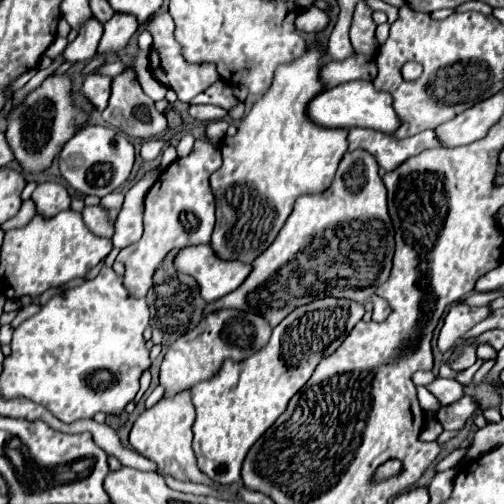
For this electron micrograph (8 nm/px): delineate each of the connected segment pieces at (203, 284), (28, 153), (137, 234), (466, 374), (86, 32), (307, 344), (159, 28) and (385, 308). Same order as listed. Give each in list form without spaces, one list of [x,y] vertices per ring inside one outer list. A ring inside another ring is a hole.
[[[190,245],[180,249],[174,257],[174,267],[178,273],[196,279],[206,303],[234,291],[252,269],[240,261],[218,259],[210,245]]]
[[[54,75],[48,77],[38,89],[34,89],[24,99],[24,103],[8,115],[6,137],[20,167],[26,173],[38,173],[52,163],[52,159],[60,153],[64,143],[76,133],[78,125],[82,125],[84,121],[86,113],[72,107],[68,75]]]
[[[158,167],[146,171],[144,177],[126,193],[124,205],[122,205],[122,209],[118,213],[118,219],[116,219],[116,233],[114,233],[114,239],[112,239],[113,247],[123,249],[142,237],[144,197],[148,195],[148,189],[154,185],[158,175],[160,175]]]
[[[478,358],[470,368],[460,373],[455,379],[463,385],[469,385],[475,375],[475,372],[481,367],[483,362],[483,359]]]
[[[90,19],[78,31],[78,37],[72,43],[68,43],[68,47],[64,49],[66,63],[78,65],[78,63],[84,63],[84,61],[96,57],[96,47],[98,47],[100,37],[102,37],[102,23],[96,19]]]
[[[326,297],[294,309],[274,327],[270,341],[246,361],[224,361],[220,375],[192,387],[196,407],[194,451],[198,467],[222,485],[240,483],[240,465],[248,449],[286,411],[292,395],[310,379],[320,359],[334,353],[354,325],[364,317],[364,307],[350,299]]]
[[[168,13],[154,15],[152,21],[148,21],[148,31],[150,31],[152,37],[154,37],[152,53],[150,53],[150,67],[152,67],[152,55],[156,53],[156,61],[160,61],[160,63],[158,63],[156,69],[152,67],[154,77],[156,77],[164,87],[174,89],[180,101],[186,101],[186,103],[188,103],[188,101],[192,101],[198,93],[206,91],[212,83],[216,83],[216,81],[220,79],[220,75],[216,73],[216,65],[212,65],[212,63],[192,65],[190,61],[184,61],[184,55],[180,53],[180,45],[178,45],[176,37],[174,37],[174,29],[176,29],[176,25],[174,25],[174,21],[172,21],[172,17],[170,17]]]
[[[372,295],[372,303],[374,303],[374,313],[372,313],[372,319],[374,321],[384,321],[388,315],[390,315],[390,305],[386,299],[378,297],[378,295]]]

